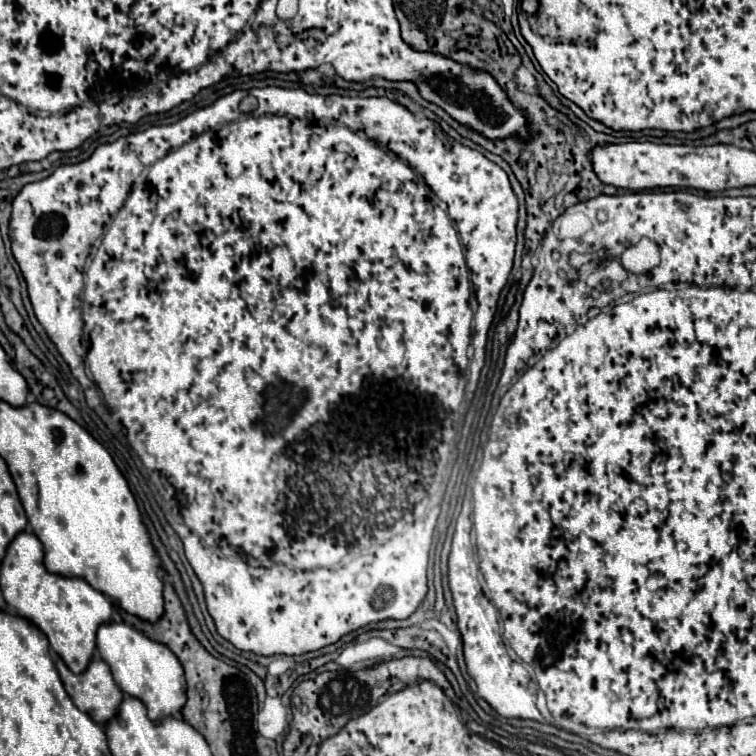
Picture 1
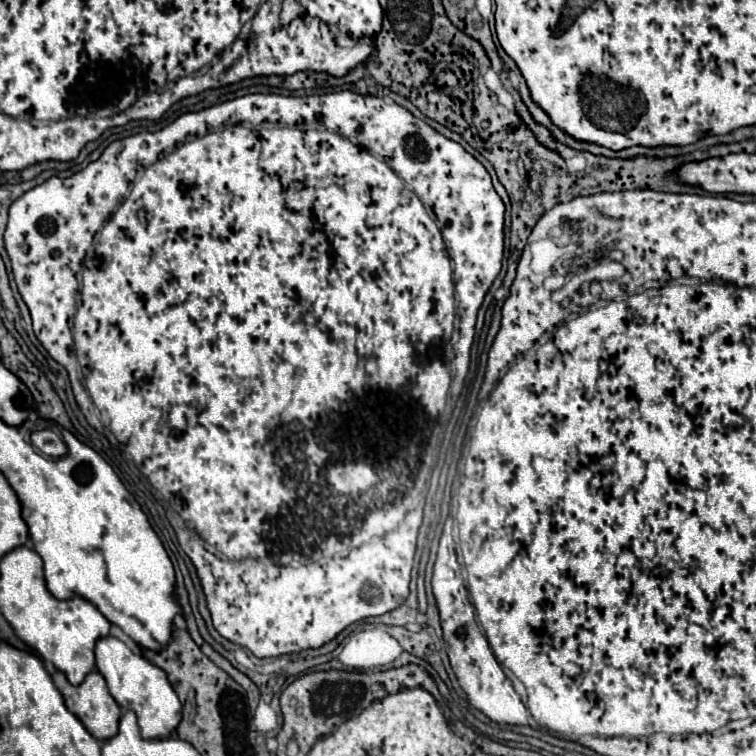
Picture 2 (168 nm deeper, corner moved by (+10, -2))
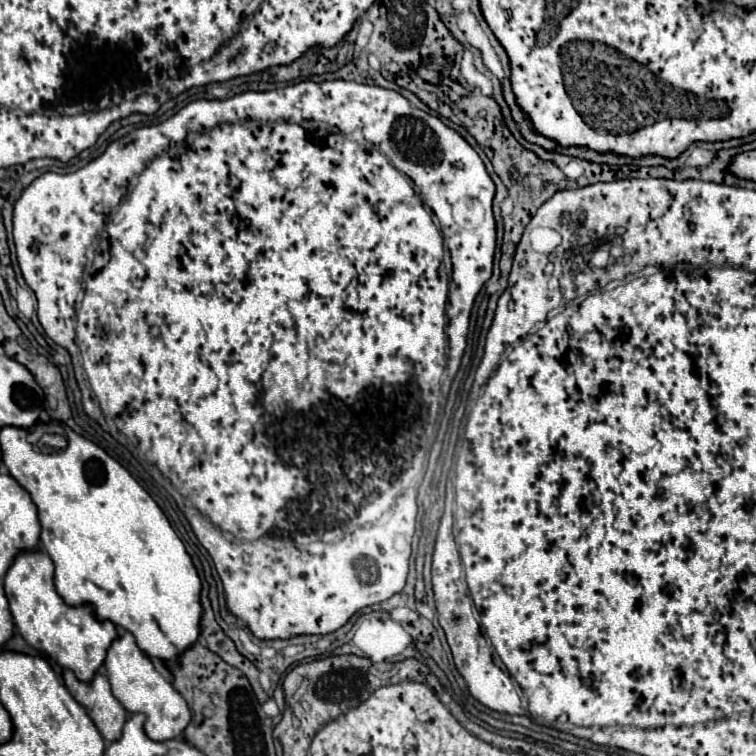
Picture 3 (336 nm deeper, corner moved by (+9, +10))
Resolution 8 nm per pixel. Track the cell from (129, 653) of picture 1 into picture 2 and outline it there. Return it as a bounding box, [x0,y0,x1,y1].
[96,636,182,740]

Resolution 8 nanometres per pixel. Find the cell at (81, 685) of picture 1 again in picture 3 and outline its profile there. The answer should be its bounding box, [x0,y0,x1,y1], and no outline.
[63,670,127,742]

